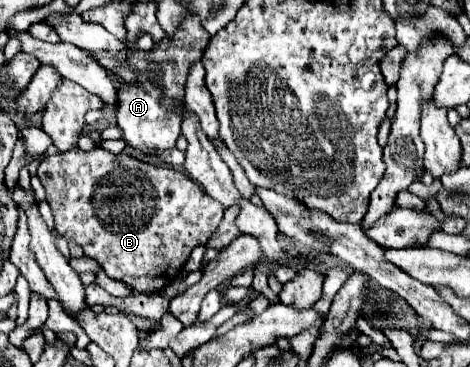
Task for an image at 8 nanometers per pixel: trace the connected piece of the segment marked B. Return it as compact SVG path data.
M100 147L94 151L74 149L56 153L40 163L38 177L46 189L46 201L54 213L56 231L76 241L84 249L84 255L102 265L108 277L140 293L154 293L170 285L182 271L192 249L204 245L212 237L224 215L222 203L210 199L210 195L184 173L134 159L126 153L114 155Z

